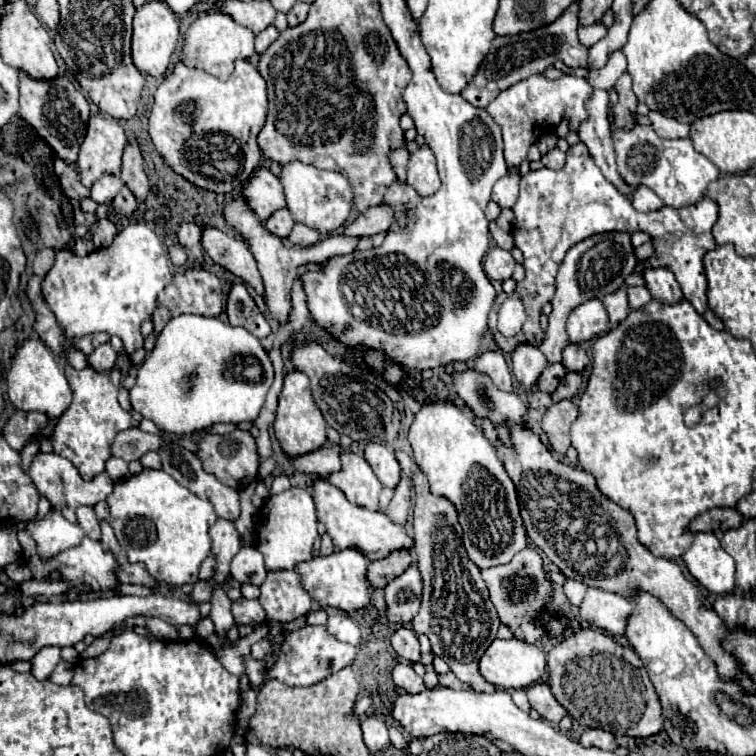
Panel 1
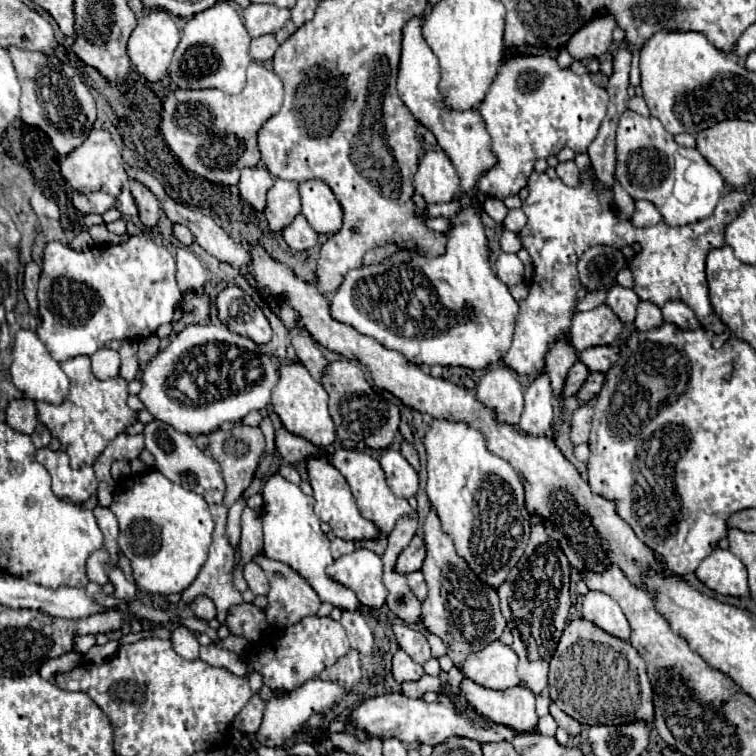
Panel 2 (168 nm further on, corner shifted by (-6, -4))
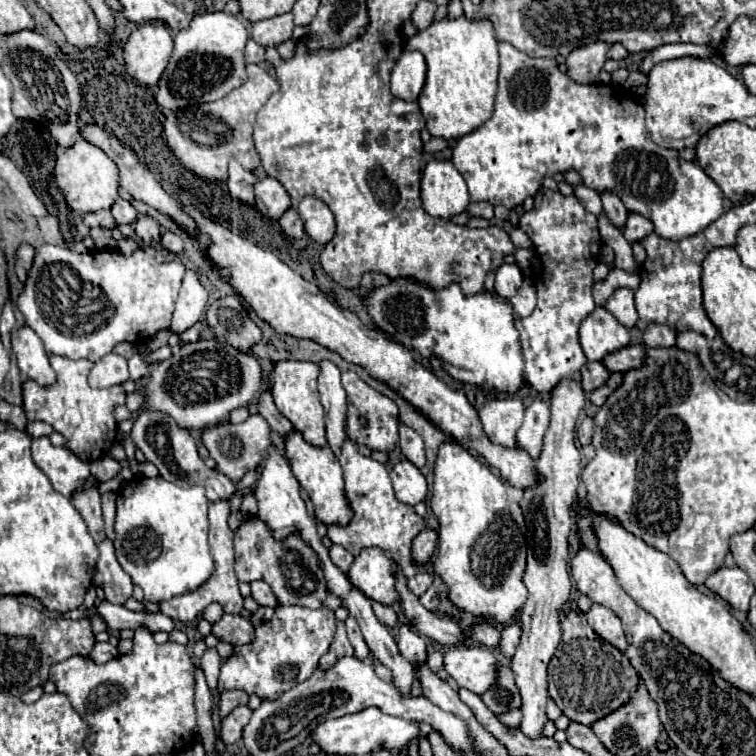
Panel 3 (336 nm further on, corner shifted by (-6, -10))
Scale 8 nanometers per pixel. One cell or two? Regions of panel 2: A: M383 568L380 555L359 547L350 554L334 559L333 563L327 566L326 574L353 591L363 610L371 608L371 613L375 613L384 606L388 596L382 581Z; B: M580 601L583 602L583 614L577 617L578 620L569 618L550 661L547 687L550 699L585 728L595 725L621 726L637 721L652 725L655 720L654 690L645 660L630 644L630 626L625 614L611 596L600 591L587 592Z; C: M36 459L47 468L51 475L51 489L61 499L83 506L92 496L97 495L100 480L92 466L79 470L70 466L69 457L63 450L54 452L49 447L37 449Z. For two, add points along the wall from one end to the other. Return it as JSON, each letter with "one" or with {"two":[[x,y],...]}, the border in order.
{"A":"one","B":{"two":[[579,617],[588,619],[609,633],[629,641]]},"C":"one"}

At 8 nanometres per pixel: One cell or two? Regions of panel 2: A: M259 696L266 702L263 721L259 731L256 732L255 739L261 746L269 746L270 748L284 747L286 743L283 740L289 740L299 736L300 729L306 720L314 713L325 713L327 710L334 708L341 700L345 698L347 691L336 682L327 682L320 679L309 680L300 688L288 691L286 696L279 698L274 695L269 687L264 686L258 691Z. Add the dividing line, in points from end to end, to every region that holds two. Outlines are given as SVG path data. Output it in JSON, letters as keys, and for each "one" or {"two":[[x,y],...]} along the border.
{"A":"one"}

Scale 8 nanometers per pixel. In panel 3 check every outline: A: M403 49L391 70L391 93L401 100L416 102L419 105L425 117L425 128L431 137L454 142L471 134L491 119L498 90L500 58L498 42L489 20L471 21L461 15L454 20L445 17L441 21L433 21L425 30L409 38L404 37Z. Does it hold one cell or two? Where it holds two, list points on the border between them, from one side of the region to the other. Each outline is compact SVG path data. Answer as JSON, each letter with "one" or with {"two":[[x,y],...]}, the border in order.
{"A":{"two":[[404,49],[417,50],[424,57],[424,64],[426,66],[424,83],[416,101]]}}

